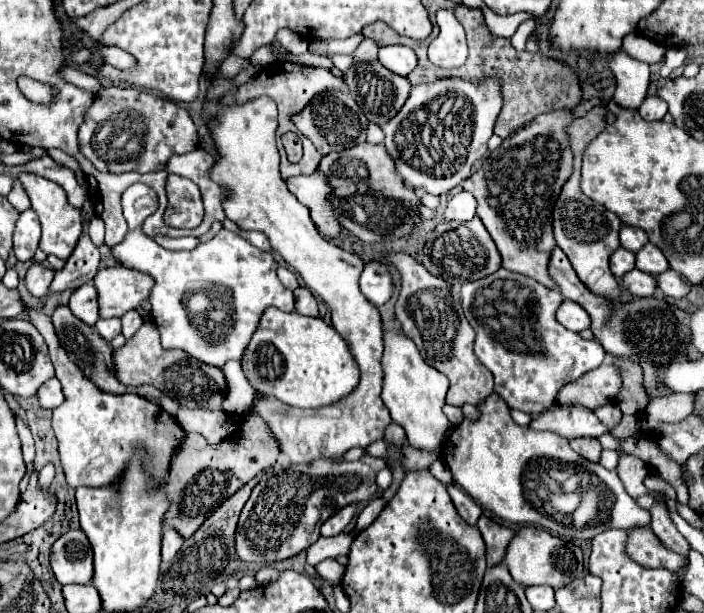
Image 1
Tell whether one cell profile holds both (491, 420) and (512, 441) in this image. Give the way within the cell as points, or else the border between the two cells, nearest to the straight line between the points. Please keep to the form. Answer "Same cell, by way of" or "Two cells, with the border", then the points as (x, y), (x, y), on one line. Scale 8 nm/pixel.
Same cell, by way of (501, 430)

